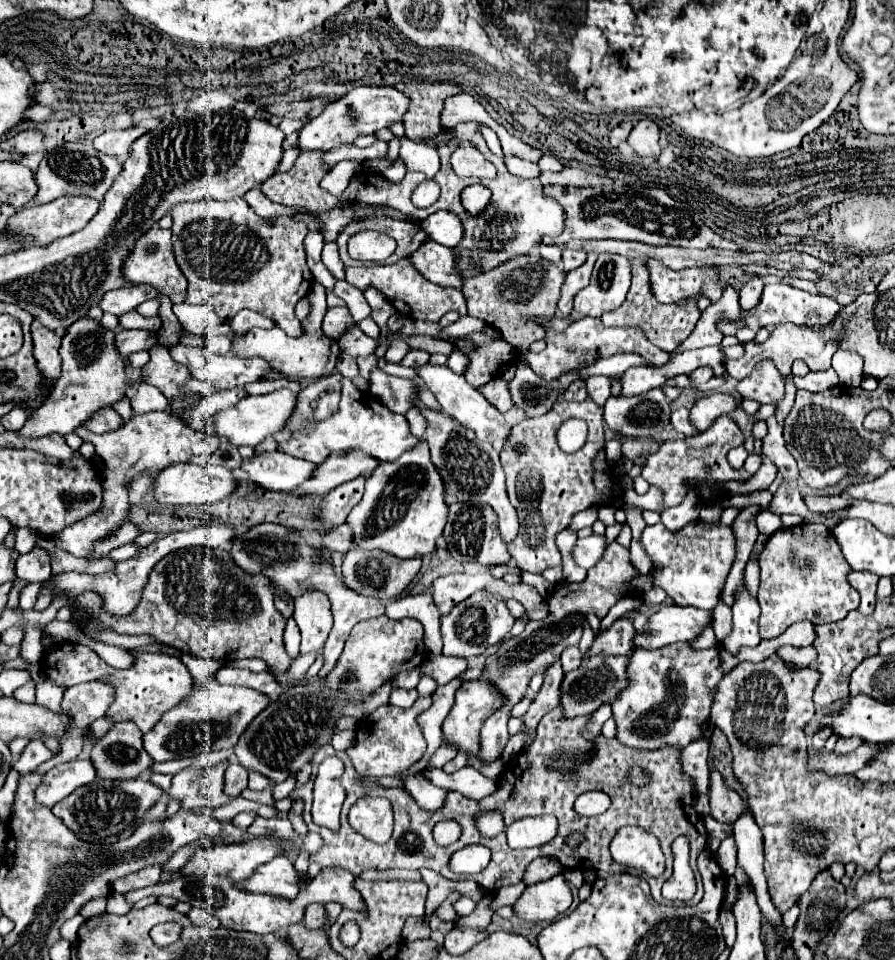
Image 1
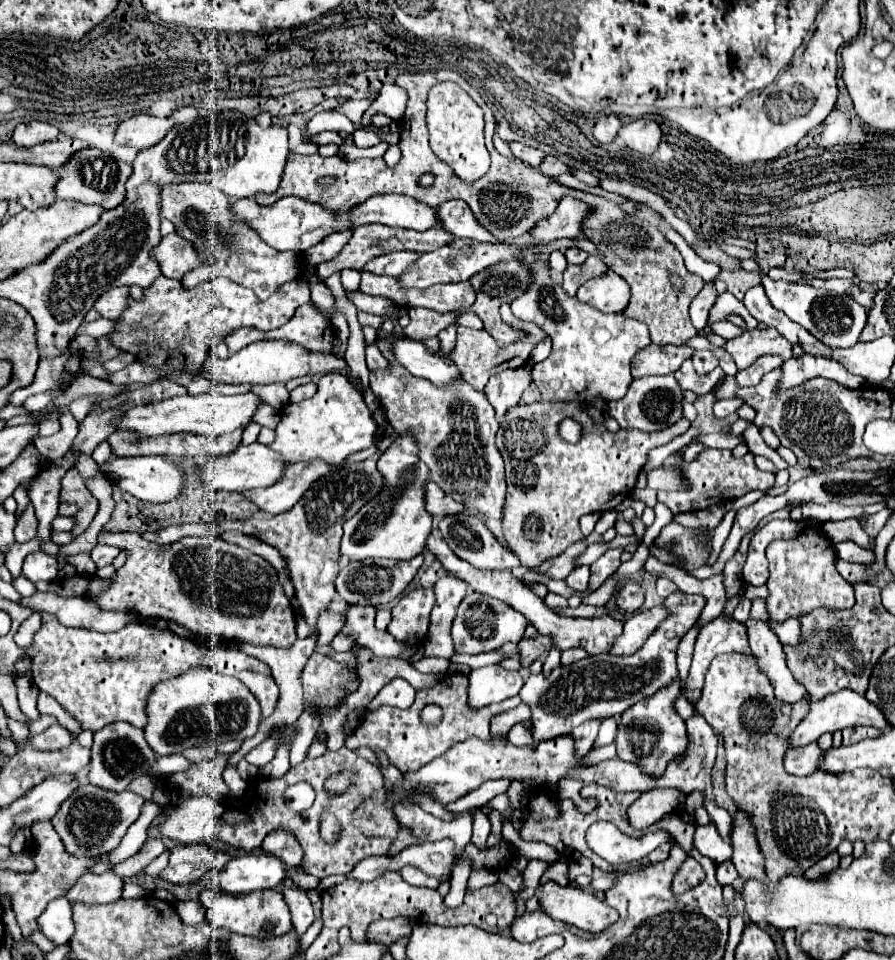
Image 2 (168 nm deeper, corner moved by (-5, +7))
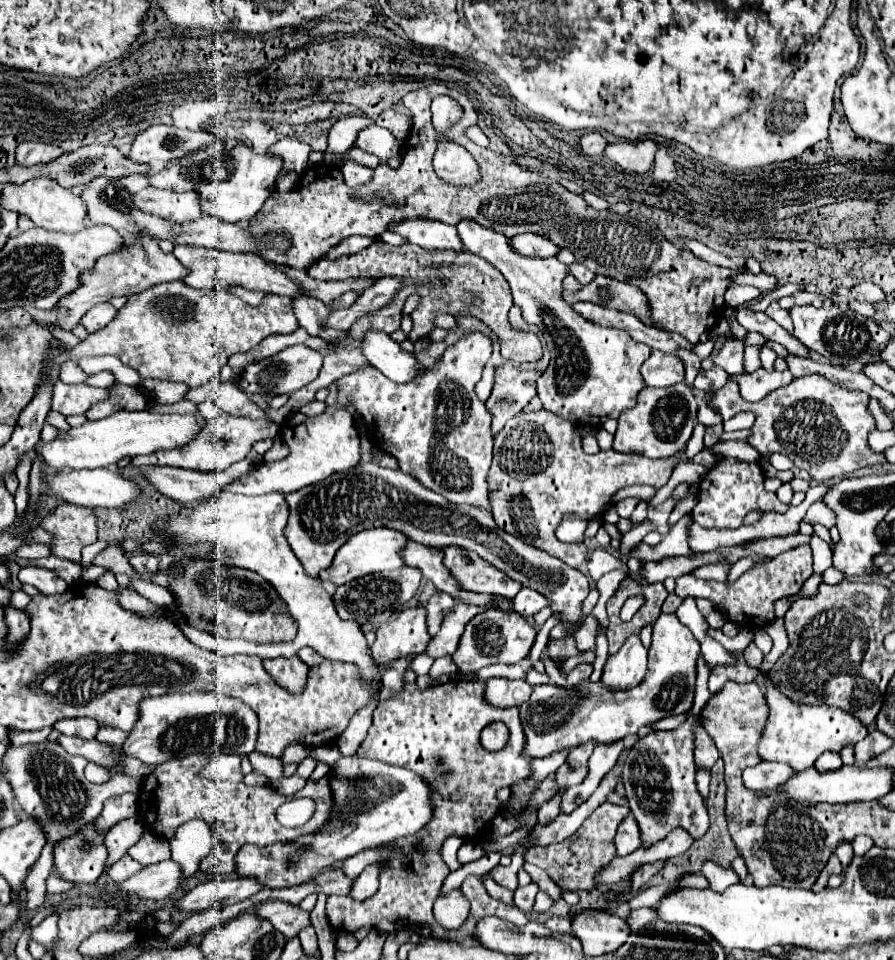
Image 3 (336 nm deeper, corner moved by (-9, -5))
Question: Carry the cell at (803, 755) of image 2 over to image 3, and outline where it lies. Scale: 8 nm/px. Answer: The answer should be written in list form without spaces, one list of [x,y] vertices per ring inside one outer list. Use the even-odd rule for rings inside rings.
[[[759,762],[753,768],[743,770],[743,784],[749,790],[769,790],[787,782],[795,772],[787,764],[779,762]]]

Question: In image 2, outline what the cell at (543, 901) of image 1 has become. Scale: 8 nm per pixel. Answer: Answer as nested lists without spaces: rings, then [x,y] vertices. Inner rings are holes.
[[[549,880],[539,886],[537,896],[545,914],[587,932],[601,932],[619,918],[619,914],[603,900],[571,884],[559,886]]]

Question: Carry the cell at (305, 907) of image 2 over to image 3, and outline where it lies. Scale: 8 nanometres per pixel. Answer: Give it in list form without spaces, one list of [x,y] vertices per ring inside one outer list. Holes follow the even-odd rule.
[[[265,902],[255,910],[255,916],[271,922],[275,930],[285,934],[285,938],[295,938],[301,928],[311,926],[309,914],[299,906],[291,906],[285,902]]]

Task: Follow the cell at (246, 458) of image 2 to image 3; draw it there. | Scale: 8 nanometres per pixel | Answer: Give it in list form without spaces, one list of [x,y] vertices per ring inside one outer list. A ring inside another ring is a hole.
[[[241,460],[225,472],[195,472],[171,466],[149,466],[143,470],[143,476],[159,494],[179,504],[197,504],[203,502],[203,498],[215,496],[223,486],[231,484],[239,476],[245,476],[251,468],[251,460]]]

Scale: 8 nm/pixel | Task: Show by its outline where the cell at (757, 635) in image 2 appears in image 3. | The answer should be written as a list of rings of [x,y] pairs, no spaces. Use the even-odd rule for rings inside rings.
[[[765,678],[765,698],[769,704],[769,718],[759,740],[759,758],[767,762],[785,762],[795,772],[807,770],[823,752],[839,752],[845,746],[855,746],[855,742],[867,736],[867,728],[851,714],[837,710],[833,706],[799,706],[793,704],[785,694],[777,690],[769,678]]]

